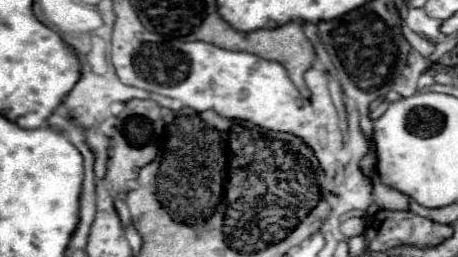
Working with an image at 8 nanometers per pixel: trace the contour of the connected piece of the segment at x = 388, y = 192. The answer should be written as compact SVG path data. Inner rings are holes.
M374 169L372 173L372 197L384 207L384 209L396 209L396 211L406 211L408 209L408 197L388 185L384 185L378 177L378 171Z

